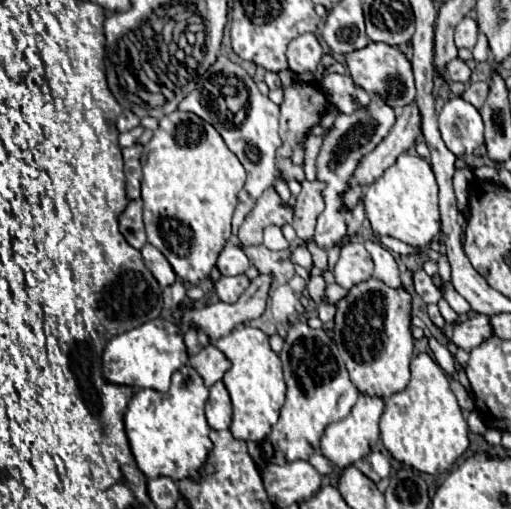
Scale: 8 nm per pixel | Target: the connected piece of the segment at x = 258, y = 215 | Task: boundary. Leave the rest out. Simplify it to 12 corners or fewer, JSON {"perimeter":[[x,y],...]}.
{"perimeter":[[267,189],[239,227],[241,245],[261,245],[267,225],[293,221],[293,209]]}

